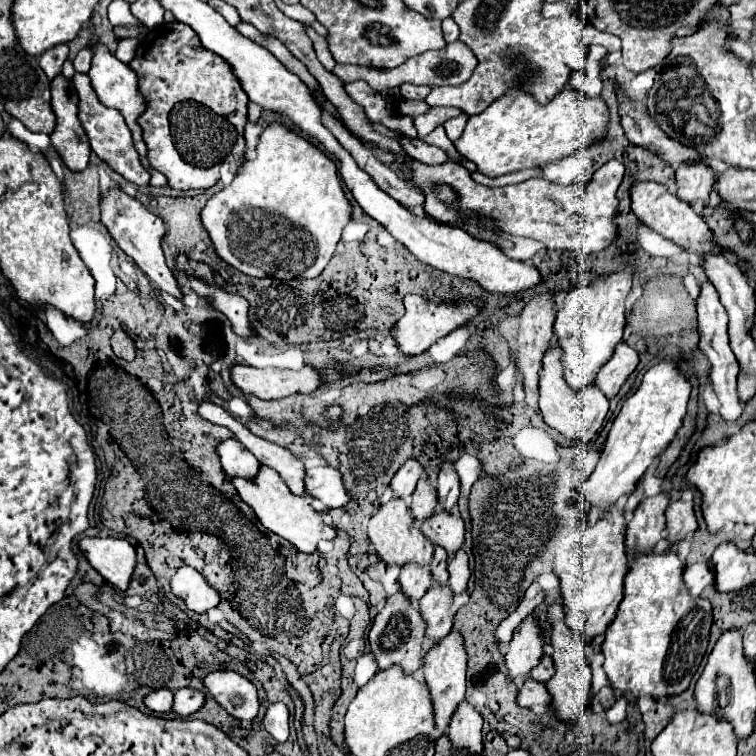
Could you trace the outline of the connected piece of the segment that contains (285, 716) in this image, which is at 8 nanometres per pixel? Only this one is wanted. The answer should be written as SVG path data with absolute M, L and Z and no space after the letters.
M276 702L266 710L264 728L274 736L276 742L286 742L290 738L290 710L284 702Z

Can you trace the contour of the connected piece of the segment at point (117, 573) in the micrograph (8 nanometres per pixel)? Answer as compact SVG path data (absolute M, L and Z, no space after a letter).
M82 538L78 546L110 584L120 590L128 590L136 568L134 544L122 538Z

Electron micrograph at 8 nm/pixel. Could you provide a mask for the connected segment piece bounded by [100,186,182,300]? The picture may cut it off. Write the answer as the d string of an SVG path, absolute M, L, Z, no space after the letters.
M118 186L108 188L108 192L100 196L100 210L102 210L102 222L108 226L112 238L136 262L136 266L158 286L158 290L174 296L176 300L182 300L182 292L178 290L176 278L174 278L174 274L170 272L170 268L166 264L162 244L160 244L164 234L166 234L162 218L156 216L154 212L150 212L138 198L128 196Z

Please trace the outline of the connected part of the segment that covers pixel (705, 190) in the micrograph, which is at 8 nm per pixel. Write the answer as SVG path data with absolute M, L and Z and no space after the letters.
M702 160L702 162L686 162L676 168L676 180L678 180L678 196L686 202L694 202L702 198L708 204L710 188L716 180L714 168Z

